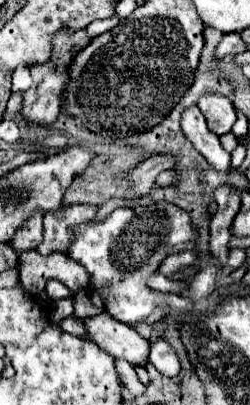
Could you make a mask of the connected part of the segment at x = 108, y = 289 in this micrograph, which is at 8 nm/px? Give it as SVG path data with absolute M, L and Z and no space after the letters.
M153 202L149 206L133 206L133 208L117 208L113 210L103 222L85 222L71 228L73 240L67 250L67 254L79 262L87 274L91 276L91 290L95 290L105 300L105 310L119 322L125 324L137 324L143 322L147 316L151 316L157 308L167 308L171 312L191 312L193 300L185 298L175 292L159 292L147 286L147 280L159 270L161 260L169 256L169 250L177 244L195 242L197 240L197 228L193 226L193 220L189 212L179 210L171 202Z

